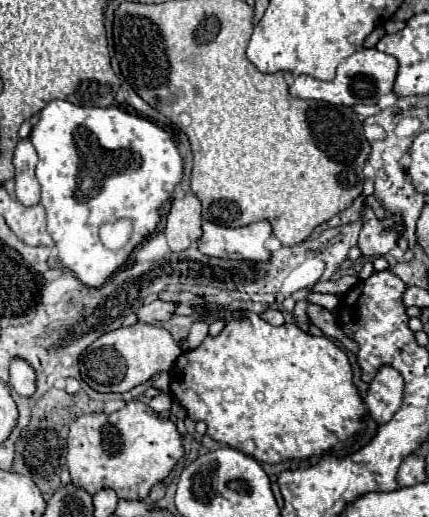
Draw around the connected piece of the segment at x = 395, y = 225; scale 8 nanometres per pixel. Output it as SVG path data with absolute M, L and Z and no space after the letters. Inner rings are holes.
M388 214L386 220L370 218L364 222L364 226L360 230L358 248L368 258L384 256L390 248L396 246L396 238L398 238L400 230L404 230L404 226L398 216Z

